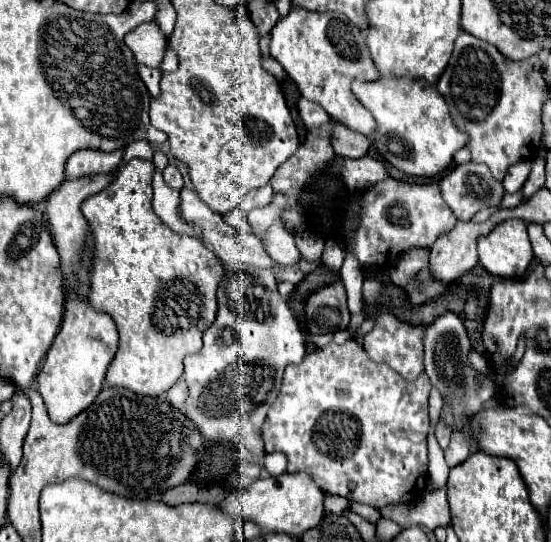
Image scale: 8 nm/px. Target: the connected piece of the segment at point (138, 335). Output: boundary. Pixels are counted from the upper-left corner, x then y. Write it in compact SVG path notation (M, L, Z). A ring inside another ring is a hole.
M130 160L122 170L118 170L118 178L114 178L108 188L84 200L82 214L96 240L88 298L94 308L100 308L114 318L120 334L120 348L106 372L106 384L126 388L138 396L158 398L182 378L184 358L200 352L202 334L216 320L216 290L224 278L224 266L220 264L220 258L202 244L202 240L174 232L156 216L152 208L152 174L152 160Z

